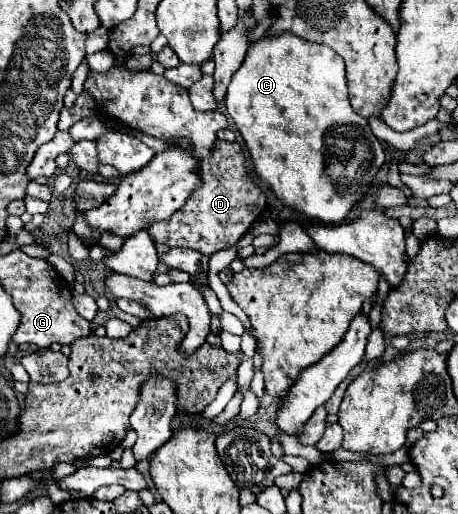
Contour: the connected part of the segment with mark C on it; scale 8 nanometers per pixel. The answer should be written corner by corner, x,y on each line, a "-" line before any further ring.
289,31
251,43
241,69
235,71
229,83
225,107
249,147
253,169
261,181
269,185
287,207
305,213
307,219
327,225
345,221
357,199
373,185
385,161
385,151
371,133
367,119
361,119
351,109
343,59
331,47
301,39

